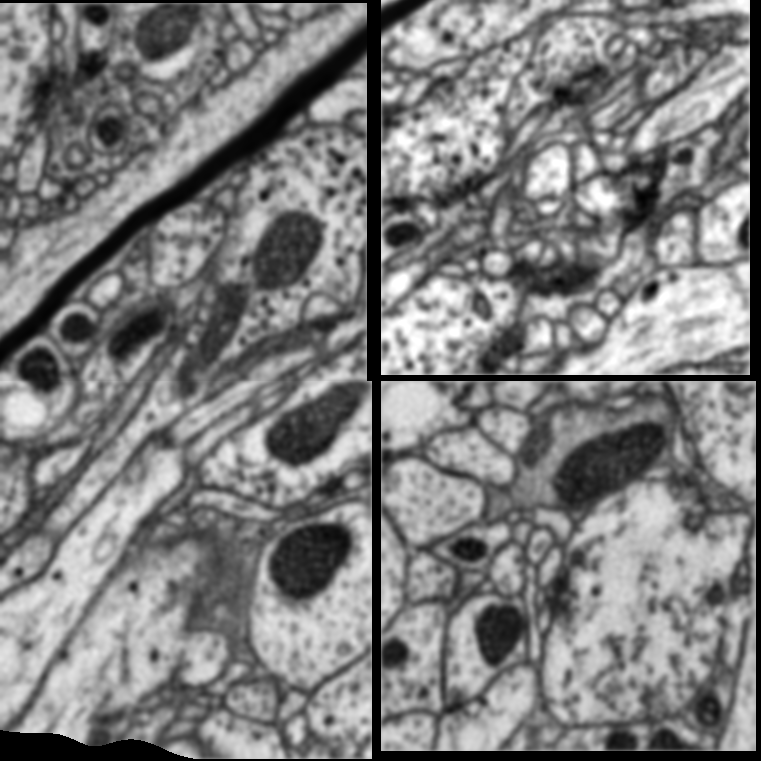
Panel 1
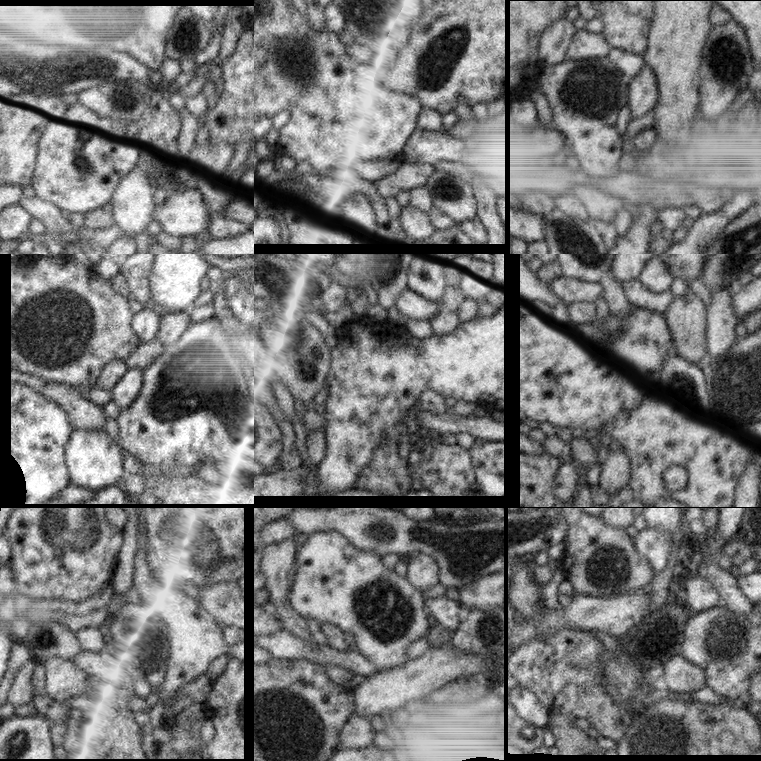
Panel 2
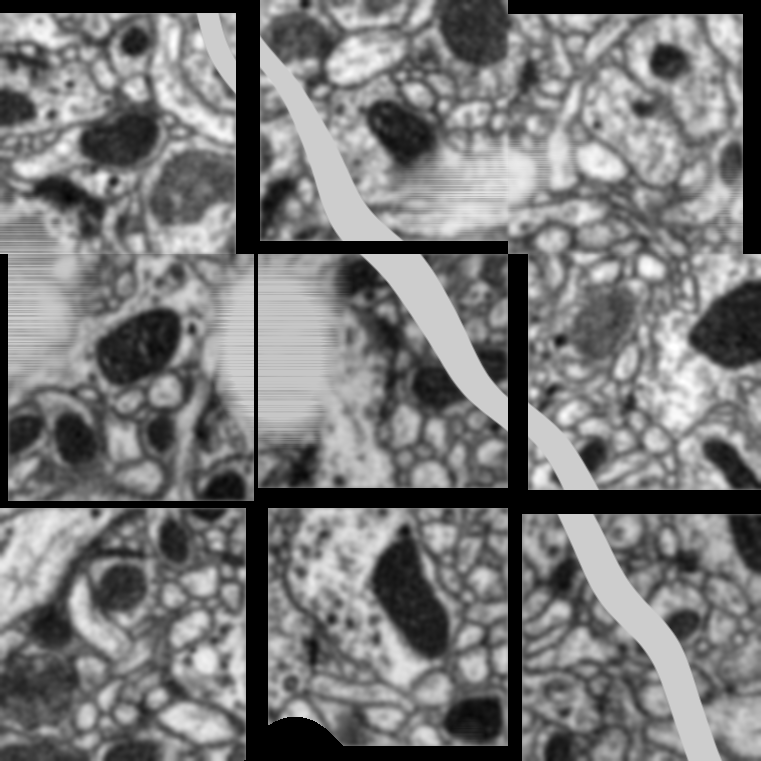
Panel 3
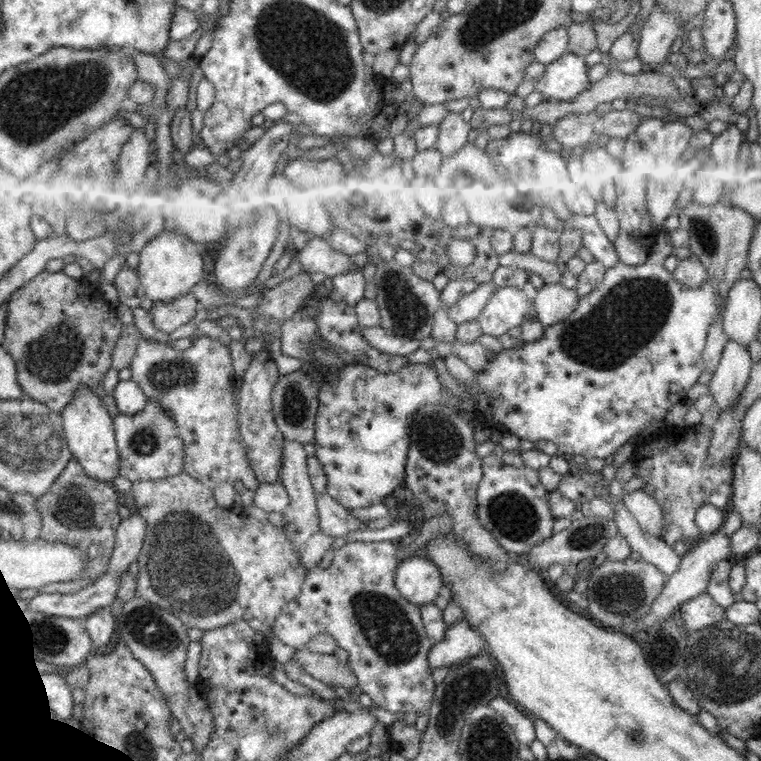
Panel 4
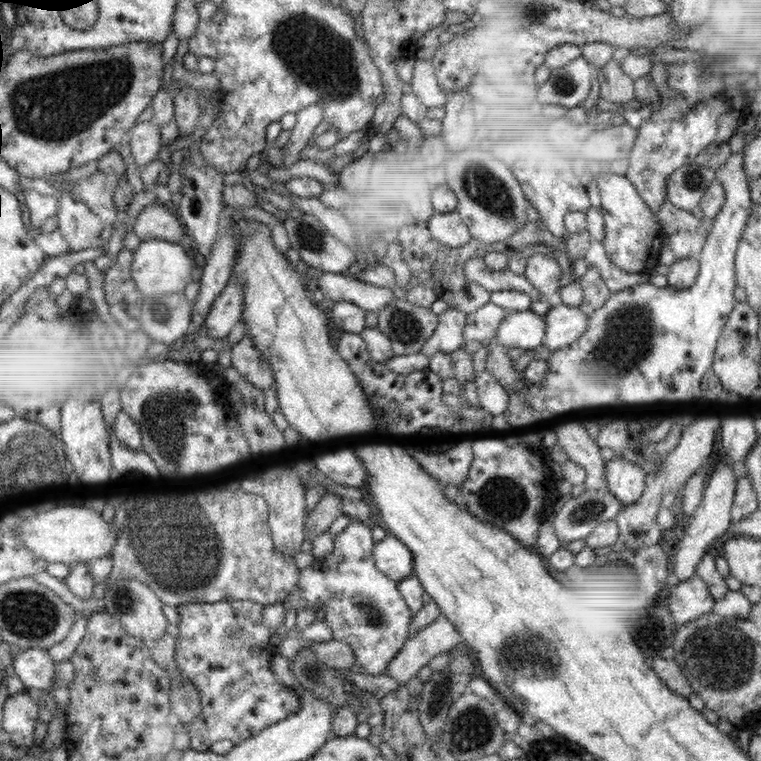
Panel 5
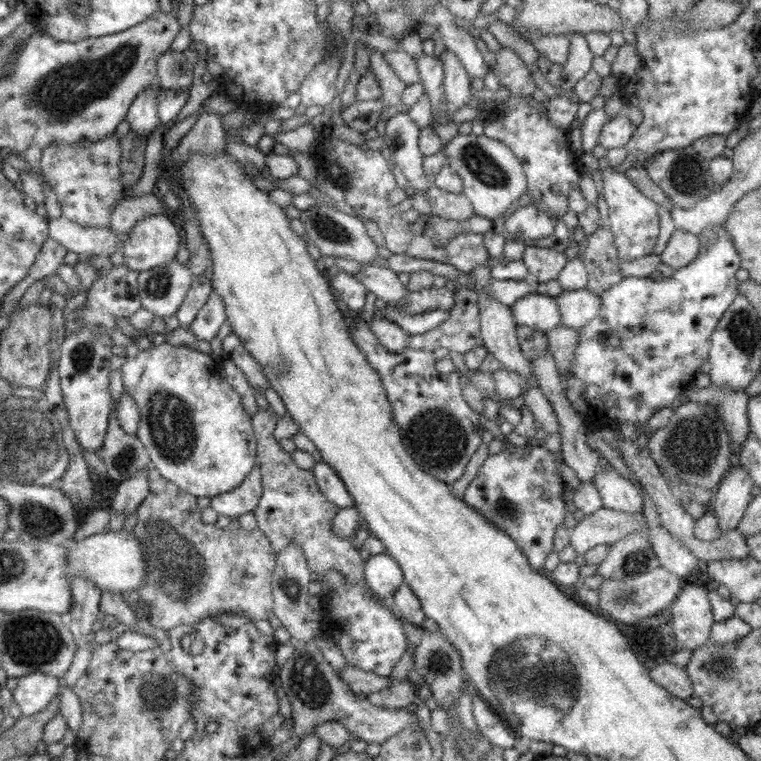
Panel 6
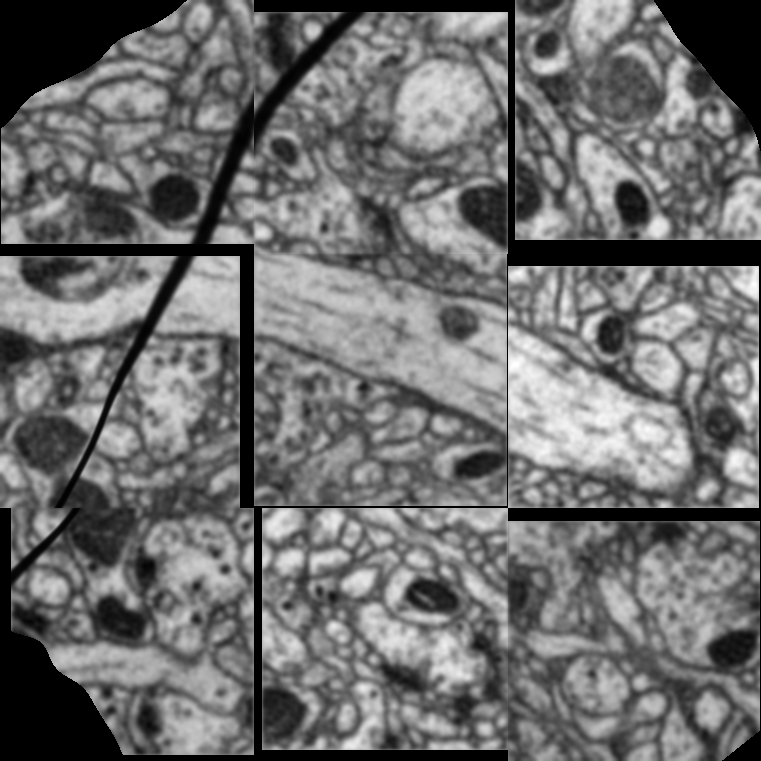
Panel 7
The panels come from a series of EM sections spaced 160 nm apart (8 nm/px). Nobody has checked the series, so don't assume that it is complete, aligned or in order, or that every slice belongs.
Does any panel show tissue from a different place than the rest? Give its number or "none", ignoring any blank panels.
1

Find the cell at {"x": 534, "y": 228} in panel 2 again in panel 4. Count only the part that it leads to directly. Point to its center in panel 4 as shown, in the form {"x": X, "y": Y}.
{"x": 594, "y": 241}

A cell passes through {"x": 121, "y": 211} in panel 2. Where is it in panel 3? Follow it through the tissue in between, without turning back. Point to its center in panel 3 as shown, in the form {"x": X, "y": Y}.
{"x": 594, "y": 160}

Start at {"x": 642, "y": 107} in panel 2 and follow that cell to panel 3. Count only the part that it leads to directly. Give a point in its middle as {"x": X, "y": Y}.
{"x": 661, "y": 701}

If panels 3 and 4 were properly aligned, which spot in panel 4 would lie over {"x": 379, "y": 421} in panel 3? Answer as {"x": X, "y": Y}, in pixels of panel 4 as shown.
{"x": 437, "y": 364}

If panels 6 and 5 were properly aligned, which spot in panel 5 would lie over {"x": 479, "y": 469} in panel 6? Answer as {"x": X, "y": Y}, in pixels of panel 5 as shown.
{"x": 477, "y": 453}

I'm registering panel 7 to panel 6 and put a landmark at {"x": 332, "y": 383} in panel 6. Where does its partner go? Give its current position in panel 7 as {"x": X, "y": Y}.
{"x": 409, "y": 341}

